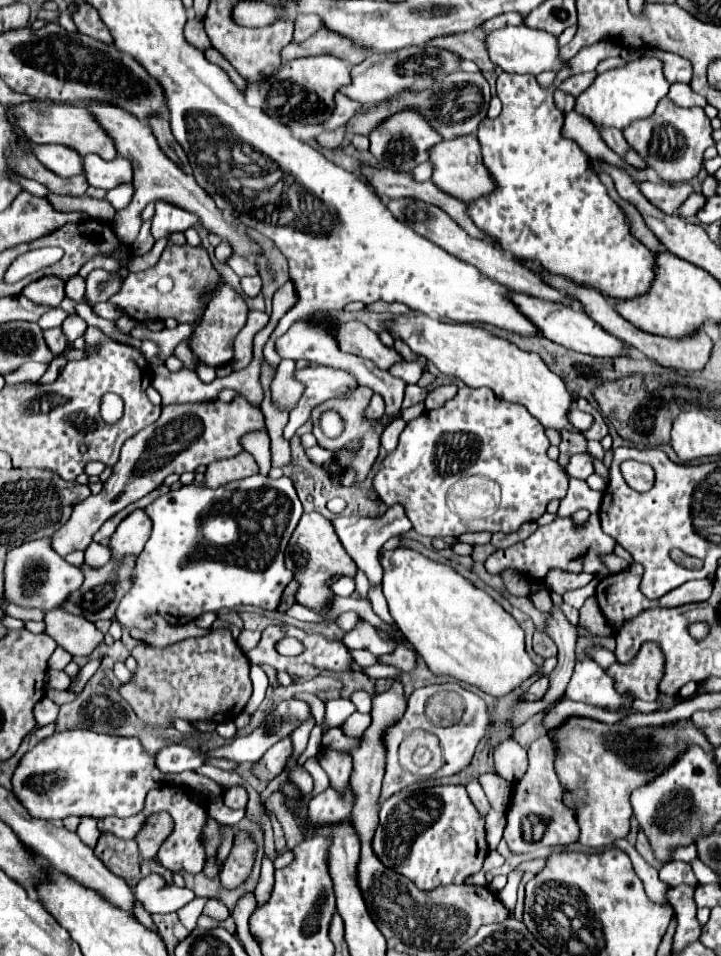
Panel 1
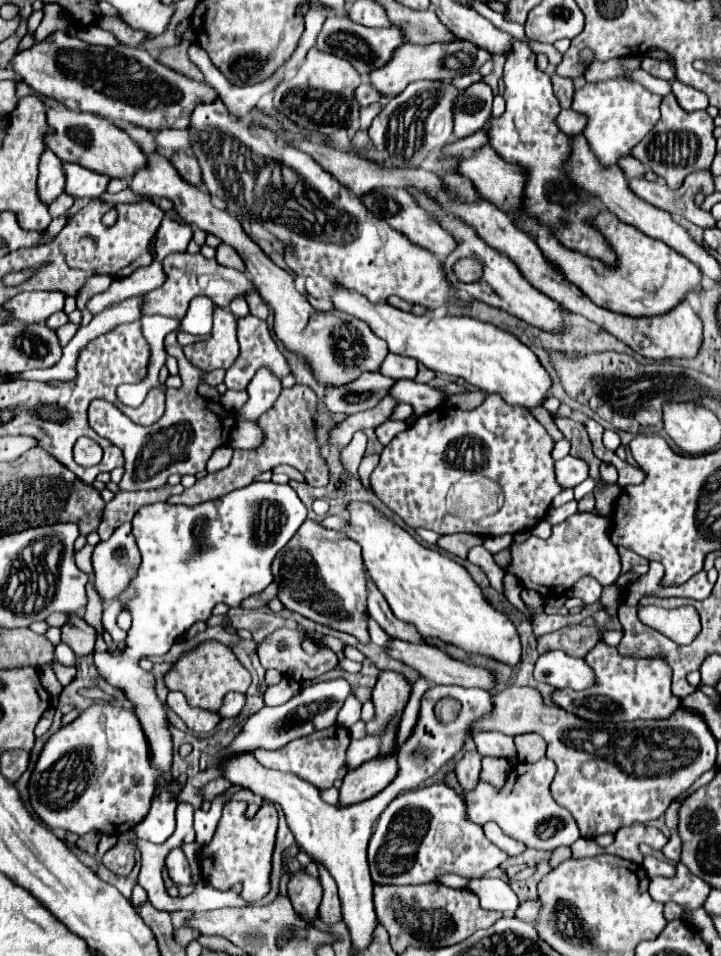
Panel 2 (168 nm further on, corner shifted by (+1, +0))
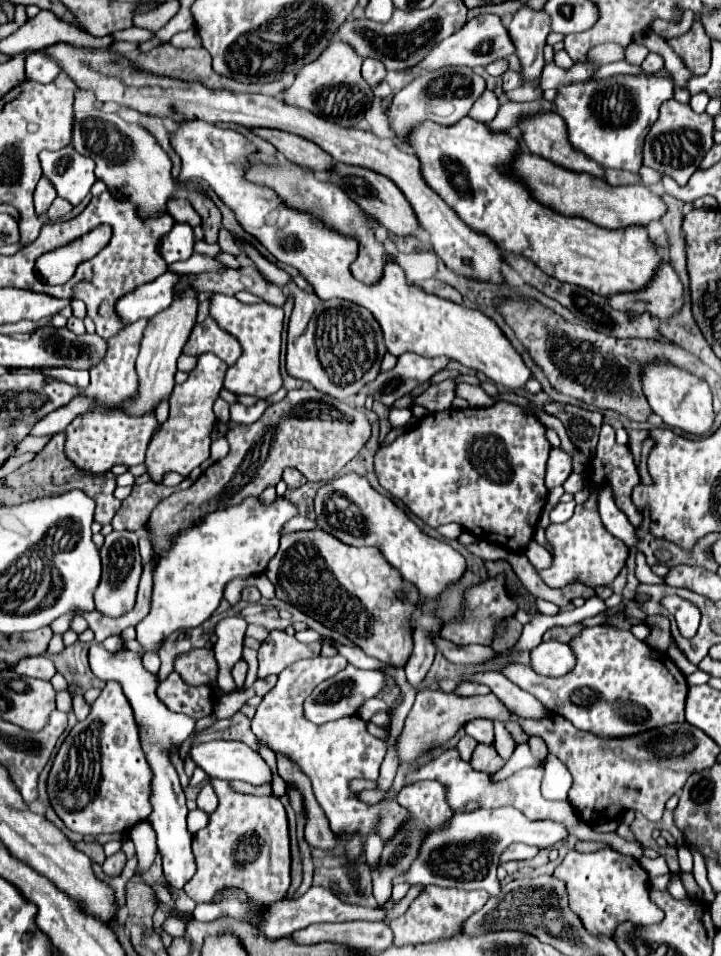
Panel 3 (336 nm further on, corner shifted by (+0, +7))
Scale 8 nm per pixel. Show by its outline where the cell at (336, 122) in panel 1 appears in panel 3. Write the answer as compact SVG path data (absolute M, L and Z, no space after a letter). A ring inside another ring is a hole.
M367 58L363 62L363 78L367 80L367 84L371 88L375 88L379 82L383 82L385 76L387 76L387 70L385 70L385 66L379 60L369 60Z

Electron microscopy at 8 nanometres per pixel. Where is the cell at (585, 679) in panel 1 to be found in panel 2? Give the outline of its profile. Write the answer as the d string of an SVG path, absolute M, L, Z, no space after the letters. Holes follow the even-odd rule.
M548 651L538 657L534 679L556 689L584 689L592 685L592 669L584 663L584 659L564 655L564 651Z

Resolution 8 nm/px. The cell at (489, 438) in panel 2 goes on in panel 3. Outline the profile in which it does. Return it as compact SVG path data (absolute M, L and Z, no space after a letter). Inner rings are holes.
M497 402L489 408L449 408L415 420L389 446L375 454L375 474L379 484L399 498L415 516L431 528L457 522L479 540L499 544L511 552L523 552L533 538L539 516L547 504L545 466L551 444L545 440L545 426L533 416L525 416L519 406Z

